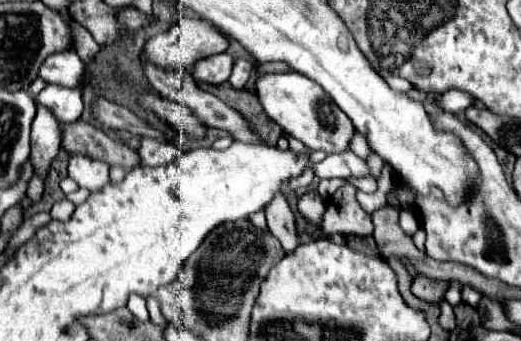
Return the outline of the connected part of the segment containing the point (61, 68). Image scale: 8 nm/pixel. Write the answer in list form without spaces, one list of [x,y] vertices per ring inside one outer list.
[[[73,49],[51,53],[39,67],[39,77],[45,83],[55,83],[63,87],[79,87],[83,73],[85,65]]]

